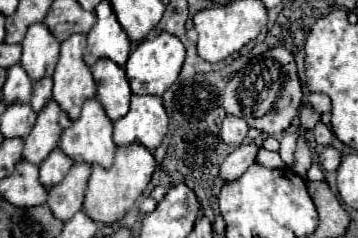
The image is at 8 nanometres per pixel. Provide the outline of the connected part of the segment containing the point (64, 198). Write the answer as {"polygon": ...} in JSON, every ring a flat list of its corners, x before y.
{"polygon":[[74,164,70,168,70,172,66,174,66,178,48,192,52,214,58,220,66,222,76,212,82,210,82,202,84,202,84,192,86,192,86,186,88,186,90,170,92,170,90,164]]}

